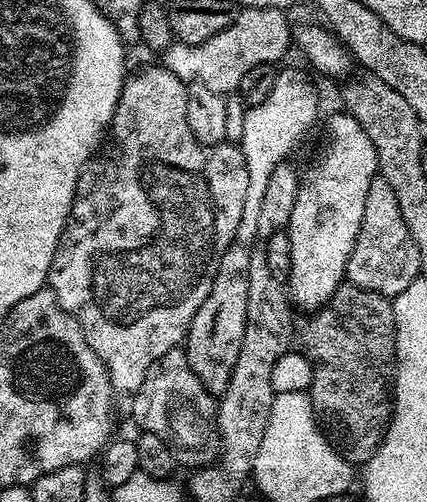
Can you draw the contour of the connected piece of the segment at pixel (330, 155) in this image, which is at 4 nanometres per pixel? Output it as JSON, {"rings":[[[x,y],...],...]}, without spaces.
{"rings":[[[340,112],[335,114],[327,122],[327,143],[323,146],[323,151],[319,154],[319,162],[315,162],[307,171],[302,171],[299,180],[299,190],[295,194],[295,203],[291,209],[291,219],[287,225],[285,233],[289,236],[289,244],[291,245],[291,255],[293,256],[293,264],[291,265],[291,275],[285,283],[286,289],[289,291],[289,297],[296,307],[299,306],[306,312],[314,312],[321,306],[325,306],[327,301],[333,296],[333,292],[337,292],[339,286],[344,285],[345,275],[347,272],[347,261],[353,252],[353,244],[357,240],[357,232],[361,232],[361,216],[365,216],[365,196],[369,192],[369,184],[378,175],[379,161],[377,160],[377,152],[373,152],[373,143],[370,142],[369,136],[365,136],[365,132],[361,128],[361,124],[357,124],[357,120],[352,114]]]}

